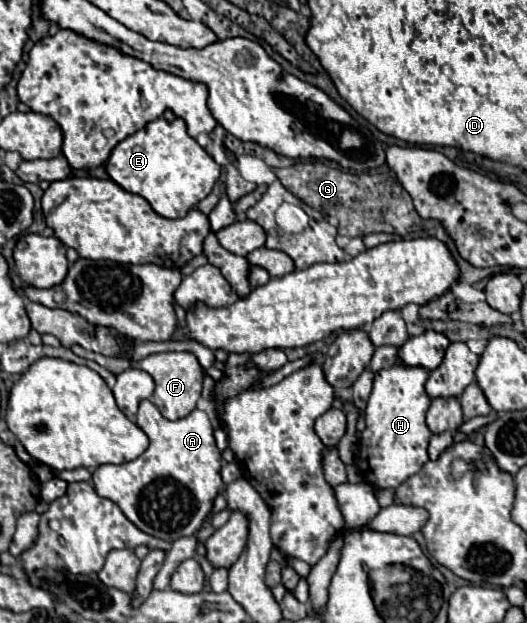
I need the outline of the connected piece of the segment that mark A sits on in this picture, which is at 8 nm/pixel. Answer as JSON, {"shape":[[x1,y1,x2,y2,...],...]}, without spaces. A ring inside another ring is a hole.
{"shape":[[143,401,137,411,137,425,147,433,147,437,151,441,147,451,129,463,97,467,93,473,93,483,95,483,97,493,101,497,107,497,113,503,117,503,131,523,135,523,141,531,145,531,153,537,159,537,159,539,171,543,179,537,195,535,203,527,205,519,211,515,213,501,223,487,221,467,225,461,221,457,221,451,215,445,213,425,211,425,209,415,199,409,193,409,187,417,169,421,157,411,157,407,151,401]]}

